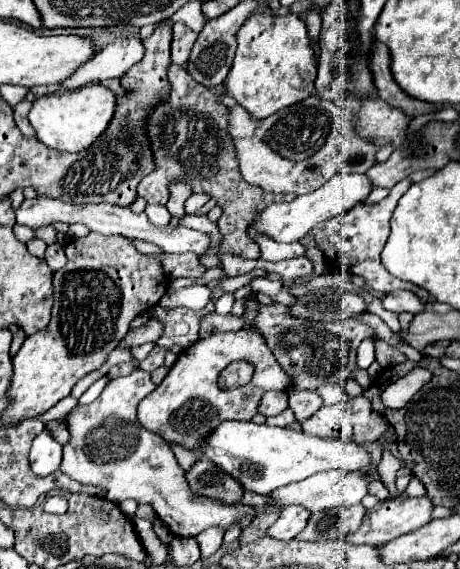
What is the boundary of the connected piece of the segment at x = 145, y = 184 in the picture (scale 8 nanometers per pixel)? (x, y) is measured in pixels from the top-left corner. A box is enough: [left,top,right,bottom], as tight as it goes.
[138,65,284,259]

